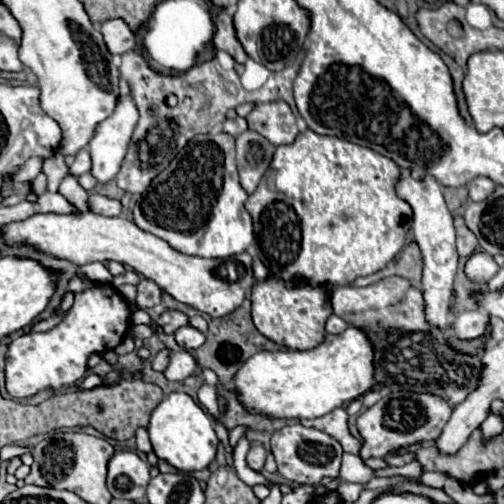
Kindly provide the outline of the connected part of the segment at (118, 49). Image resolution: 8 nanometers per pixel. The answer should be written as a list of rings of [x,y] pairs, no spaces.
[[[107,20],[101,24],[101,34],[111,54],[125,54],[135,48],[135,34],[123,20]]]

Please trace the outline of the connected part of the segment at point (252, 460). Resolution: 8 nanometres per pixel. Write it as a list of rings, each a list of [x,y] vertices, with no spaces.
[[[261,444],[257,446],[251,446],[249,452],[247,452],[247,464],[253,468],[253,470],[263,470],[263,464],[265,464],[265,448]]]

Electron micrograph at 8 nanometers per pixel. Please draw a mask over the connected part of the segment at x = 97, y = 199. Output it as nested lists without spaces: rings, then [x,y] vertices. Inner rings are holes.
[[[95,192],[89,194],[89,206],[95,214],[101,214],[101,216],[119,216],[121,214],[121,202],[107,198],[103,194],[95,194]]]

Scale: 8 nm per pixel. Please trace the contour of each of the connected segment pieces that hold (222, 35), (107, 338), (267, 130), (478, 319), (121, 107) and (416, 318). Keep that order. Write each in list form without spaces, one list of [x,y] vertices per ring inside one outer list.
[[[221,12],[215,18],[213,46],[215,46],[215,50],[225,50],[227,54],[231,54],[237,64],[245,64],[247,58],[249,58],[245,54],[243,46],[237,42],[237,36],[235,36],[235,30],[233,30],[233,18],[227,12]]]
[[[97,284],[85,292],[77,292],[73,306],[65,318],[47,332],[23,334],[9,344],[7,350],[7,390],[13,398],[29,398],[43,388],[73,386],[87,372],[87,358],[113,350],[123,342],[131,326],[129,302],[113,284]]]
[[[283,100],[255,106],[253,112],[247,116],[247,122],[249,122],[251,130],[259,132],[275,146],[289,144],[299,134],[295,116],[293,116],[289,104]]]
[[[471,310],[471,312],[461,312],[453,318],[451,326],[453,326],[453,332],[459,336],[459,338],[477,338],[485,332],[489,324],[489,314],[485,312],[479,312],[479,310]]]
[[[121,96],[117,110],[97,126],[97,134],[89,142],[91,174],[97,182],[107,184],[117,176],[137,120],[137,106],[129,96]]]
[[[389,276],[383,278],[375,284],[357,288],[357,286],[343,286],[343,288],[333,288],[331,292],[331,306],[333,312],[343,318],[347,324],[359,328],[361,332],[367,334],[367,338],[373,344],[373,368],[375,368],[375,382],[389,388],[389,390],[409,390],[417,394],[433,394],[443,398],[451,408],[461,404],[467,394],[471,394],[477,388],[477,382],[483,372],[481,356],[471,356],[457,352],[449,346],[445,332],[441,328],[435,328],[427,322],[425,318],[425,298],[419,286],[409,282],[407,278],[401,276]]]

